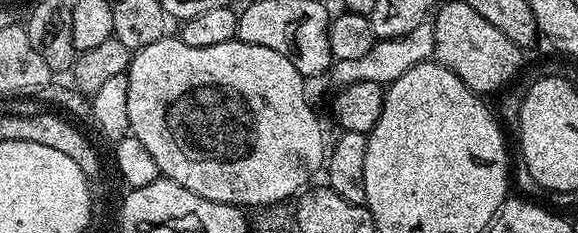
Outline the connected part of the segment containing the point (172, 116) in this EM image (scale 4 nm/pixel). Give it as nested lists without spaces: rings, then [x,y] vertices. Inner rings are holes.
[[[168,35],[163,41],[150,43],[150,47],[135,50],[132,53],[132,62],[128,65],[126,76],[128,78],[126,111],[131,136],[137,137],[142,143],[142,147],[146,147],[146,151],[150,151],[150,155],[154,155],[154,161],[158,163],[163,176],[194,191],[194,195],[202,195],[202,199],[241,207],[276,205],[279,201],[286,200],[287,197],[295,198],[309,184],[307,181],[319,169],[321,172],[322,166],[325,164],[326,141],[324,145],[324,133],[320,130],[320,121],[316,118],[316,113],[312,110],[307,95],[304,94],[306,79],[298,71],[298,67],[294,67],[294,63],[290,63],[290,59],[286,59],[284,55],[278,55],[278,51],[270,51],[270,47],[251,45],[239,39],[217,43],[214,47],[186,47],[186,43],[182,43],[175,36]]]

